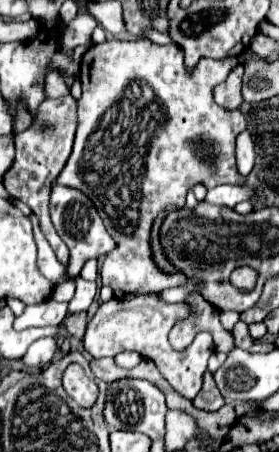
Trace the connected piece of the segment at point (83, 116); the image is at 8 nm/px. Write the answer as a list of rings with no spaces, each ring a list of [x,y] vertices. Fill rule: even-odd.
[[[108,40],[94,44],[80,64],[82,98],[78,100],[78,130],[74,150],[58,176],[58,184],[82,190],[96,206],[106,230],[116,240],[118,248],[108,254],[102,264],[100,278],[104,286],[114,290],[118,298],[132,298],[136,294],[154,290],[160,292],[170,286],[186,282],[182,272],[166,274],[152,258],[150,232],[156,216],[164,210],[184,206],[188,190],[204,184],[208,190],[218,184],[242,184],[244,178],[236,168],[236,136],[246,130],[246,120],[238,110],[226,110],[212,98],[216,80],[226,80],[228,72],[238,64],[238,58],[202,58],[192,70],[184,64],[184,54],[178,46],[158,46],[150,40]],[[148,122],[162,122],[148,144]]]

